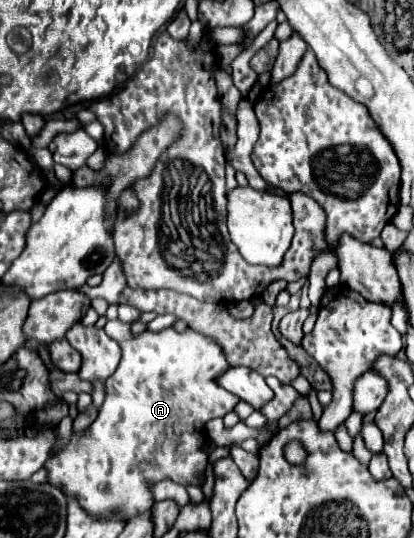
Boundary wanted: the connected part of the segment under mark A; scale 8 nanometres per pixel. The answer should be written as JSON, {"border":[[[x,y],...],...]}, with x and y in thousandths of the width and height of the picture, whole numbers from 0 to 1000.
{"border":[[[285,593],[261,595],[251,615],[295,645],[295,667],[285,686],[256,704],[256,742],[242,768],[203,805],[174,801],[164,827],[116,849],[106,872],[116,875],[116,898],[145,909],[159,924],[184,928],[217,961],[246,965],[285,954],[309,968],[324,957],[367,946],[372,924],[362,909],[396,890],[444,905],[488,901],[502,864],[498,783],[541,775],[580,742],[527,716],[527,704],[556,686],[556,675],[546,671],[536,645],[507,626],[461,610],[437,619],[415,608],[386,617],[350,613],[324,626],[316,604]]]}

